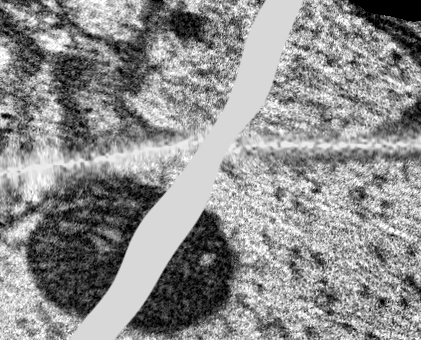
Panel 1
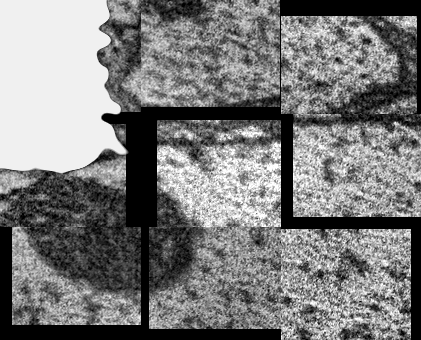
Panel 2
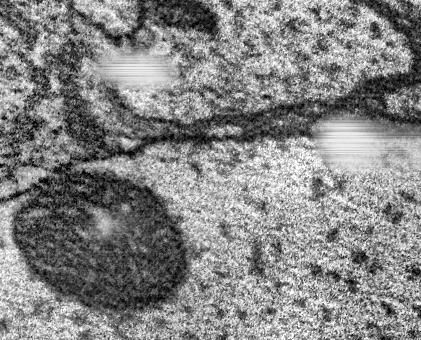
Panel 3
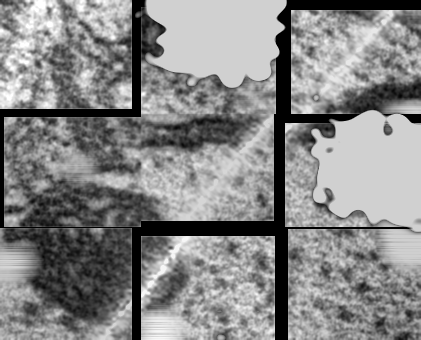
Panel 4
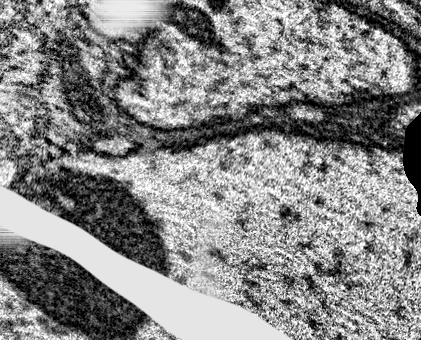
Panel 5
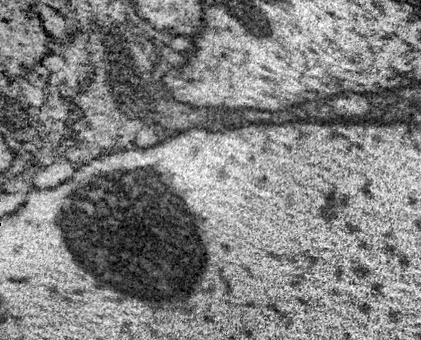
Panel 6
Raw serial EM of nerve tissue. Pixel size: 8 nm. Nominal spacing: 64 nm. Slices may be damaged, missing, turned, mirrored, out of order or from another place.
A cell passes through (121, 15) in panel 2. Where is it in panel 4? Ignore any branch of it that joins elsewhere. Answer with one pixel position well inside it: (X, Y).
(107, 1)

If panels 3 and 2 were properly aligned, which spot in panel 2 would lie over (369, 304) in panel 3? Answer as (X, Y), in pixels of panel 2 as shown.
(358, 306)

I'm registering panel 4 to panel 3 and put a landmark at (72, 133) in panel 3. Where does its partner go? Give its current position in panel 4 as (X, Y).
(71, 141)

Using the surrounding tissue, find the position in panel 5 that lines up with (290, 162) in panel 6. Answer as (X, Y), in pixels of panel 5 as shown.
(247, 179)

